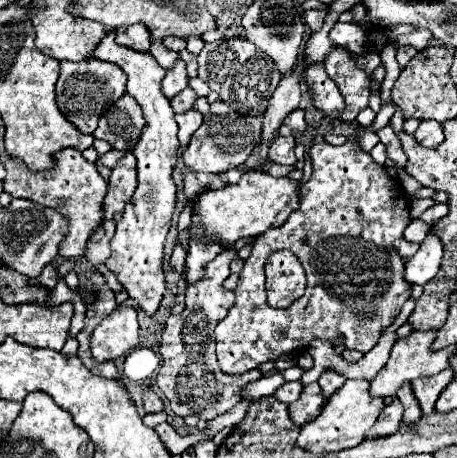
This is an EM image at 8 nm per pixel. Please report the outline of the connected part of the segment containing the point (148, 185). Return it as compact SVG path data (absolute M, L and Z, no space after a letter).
M110 29L110 35L106 35L106 39L102 39L102 43L98 45L96 57L108 63L116 63L128 75L128 93L138 101L146 119L146 125L140 131L140 139L132 151L138 159L138 187L130 203L126 203L122 219L116 225L116 233L110 241L112 255L106 261L106 267L116 273L118 281L124 285L126 293L140 305L140 309L152 315L158 309L160 299L166 291L166 281L162 275L162 249L176 203L176 185L172 181L172 167L176 165L178 155L178 125L174 121L176 113L172 111L170 101L160 91L166 69L160 67L150 53L140 53L118 45L114 41L114 29Z

